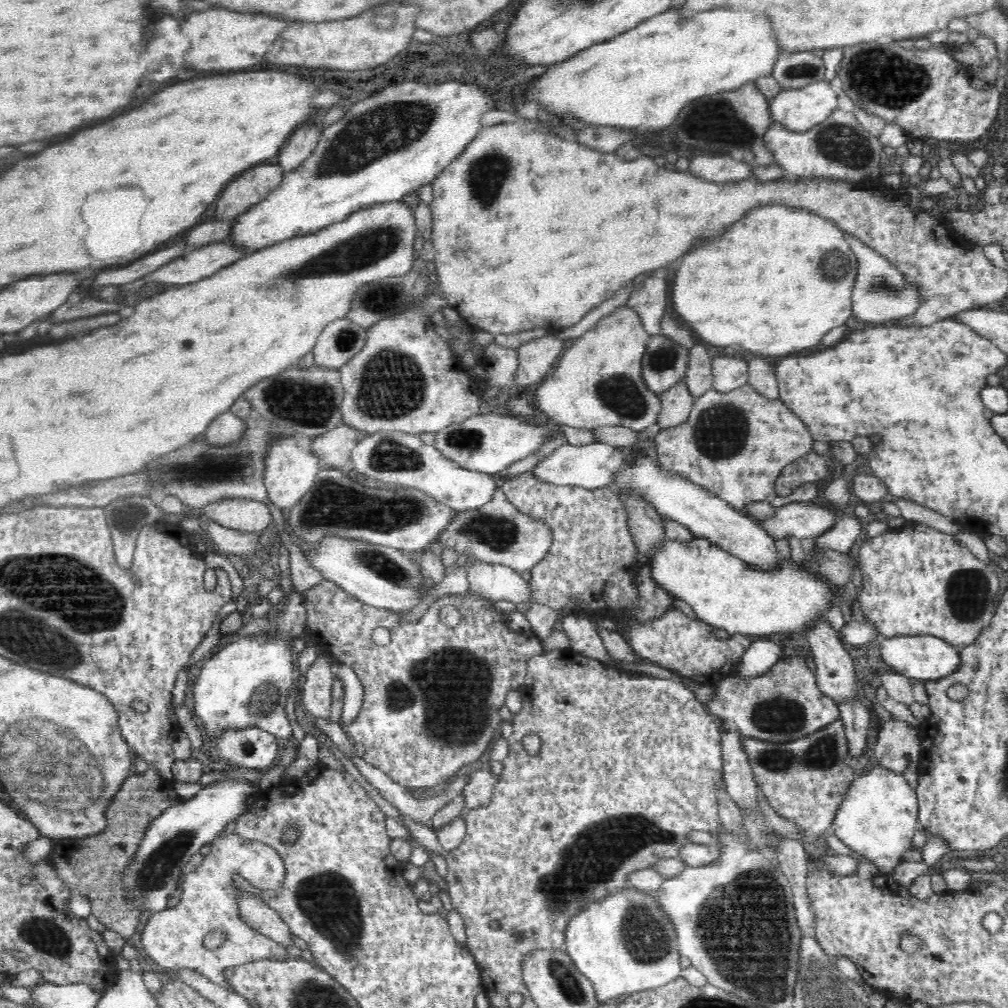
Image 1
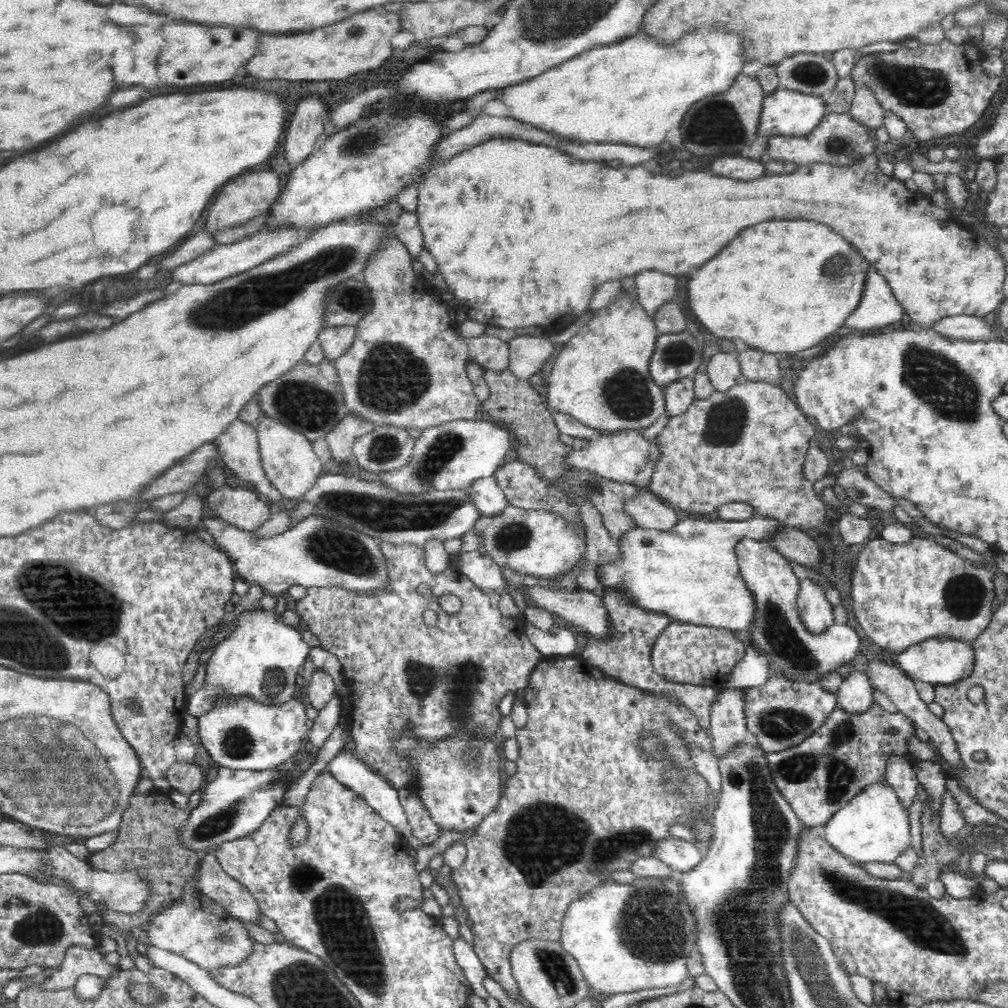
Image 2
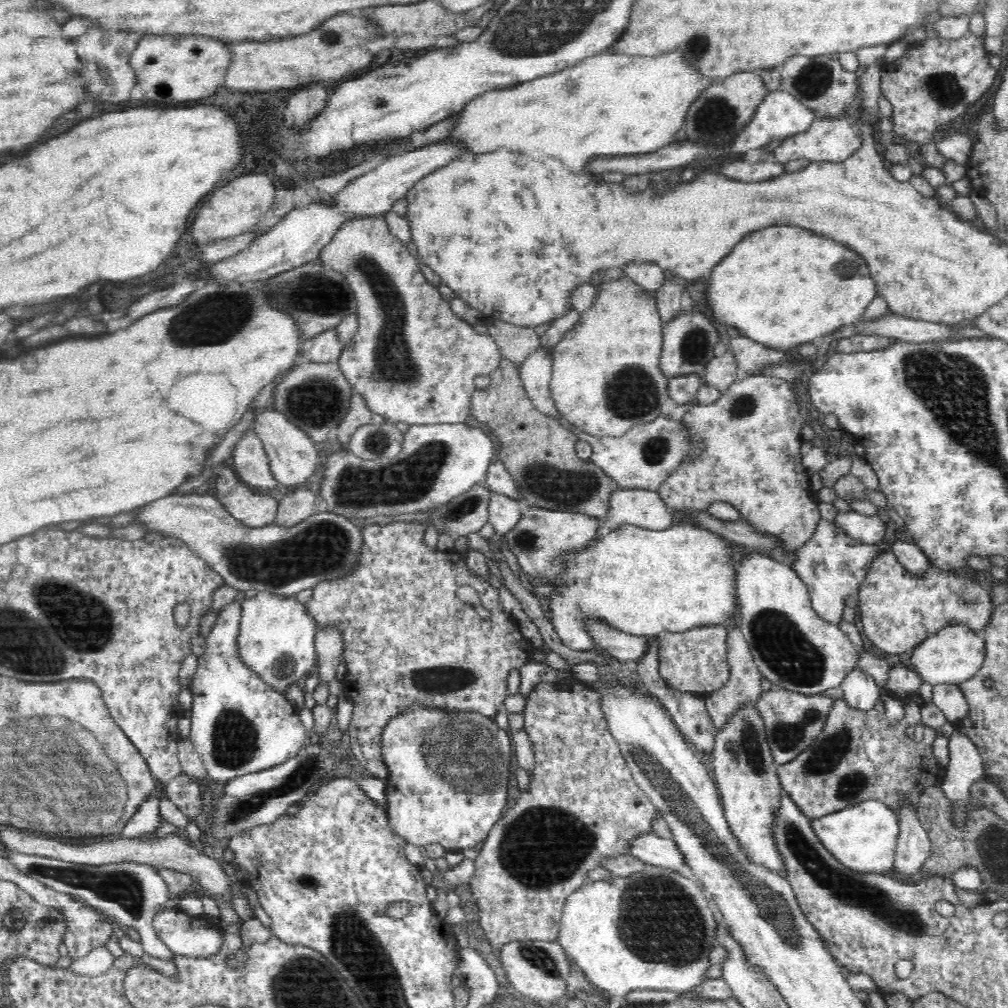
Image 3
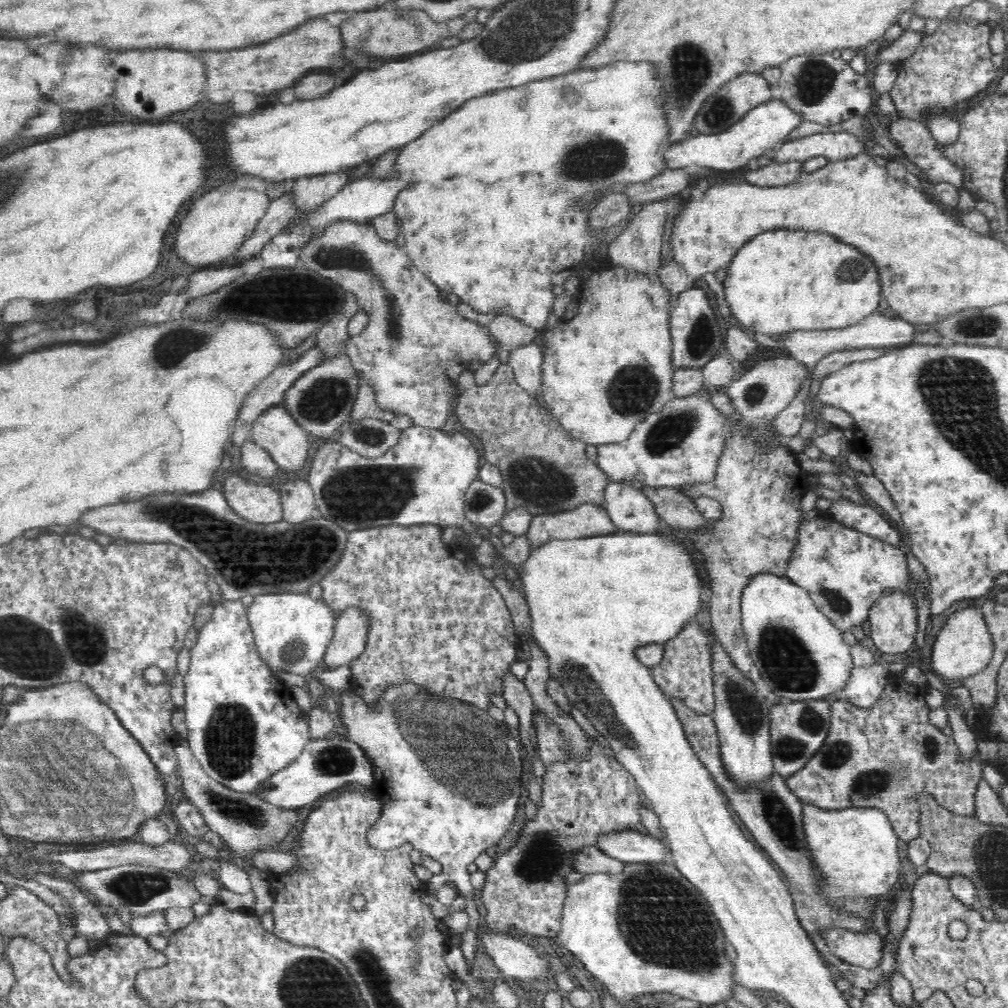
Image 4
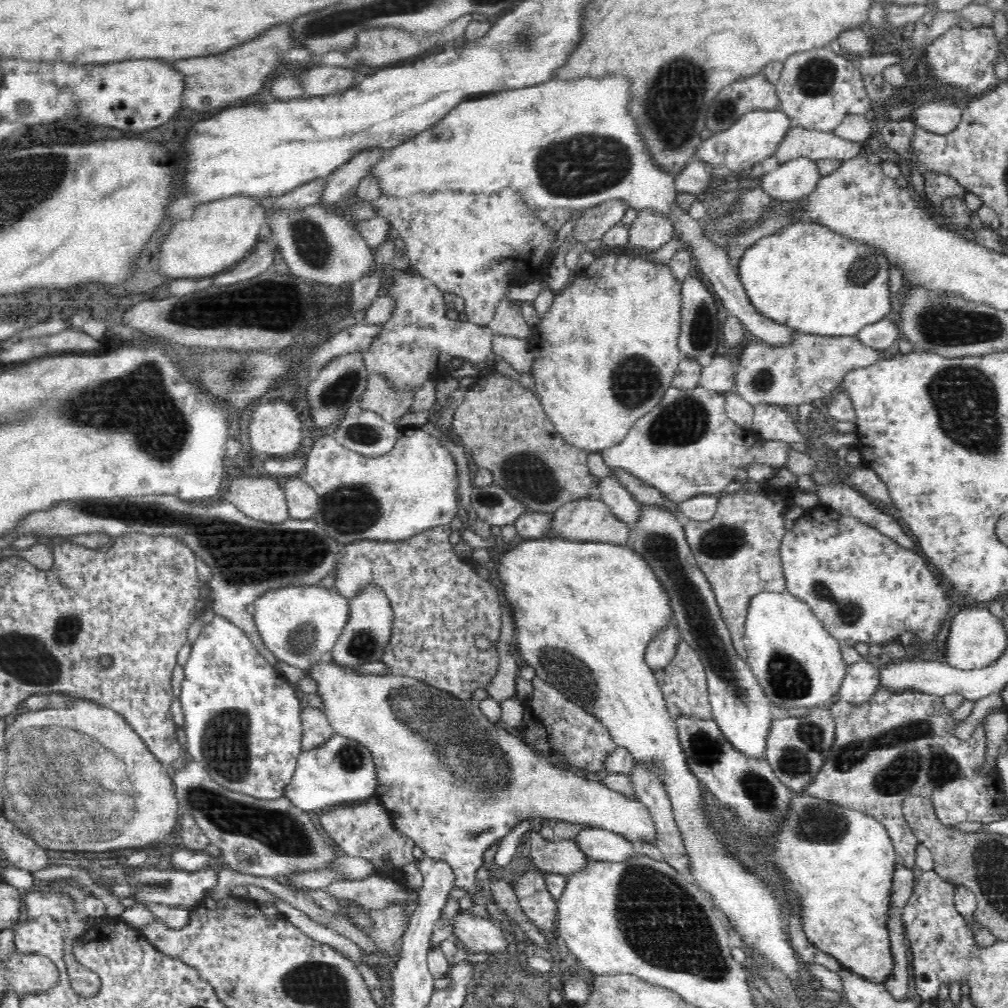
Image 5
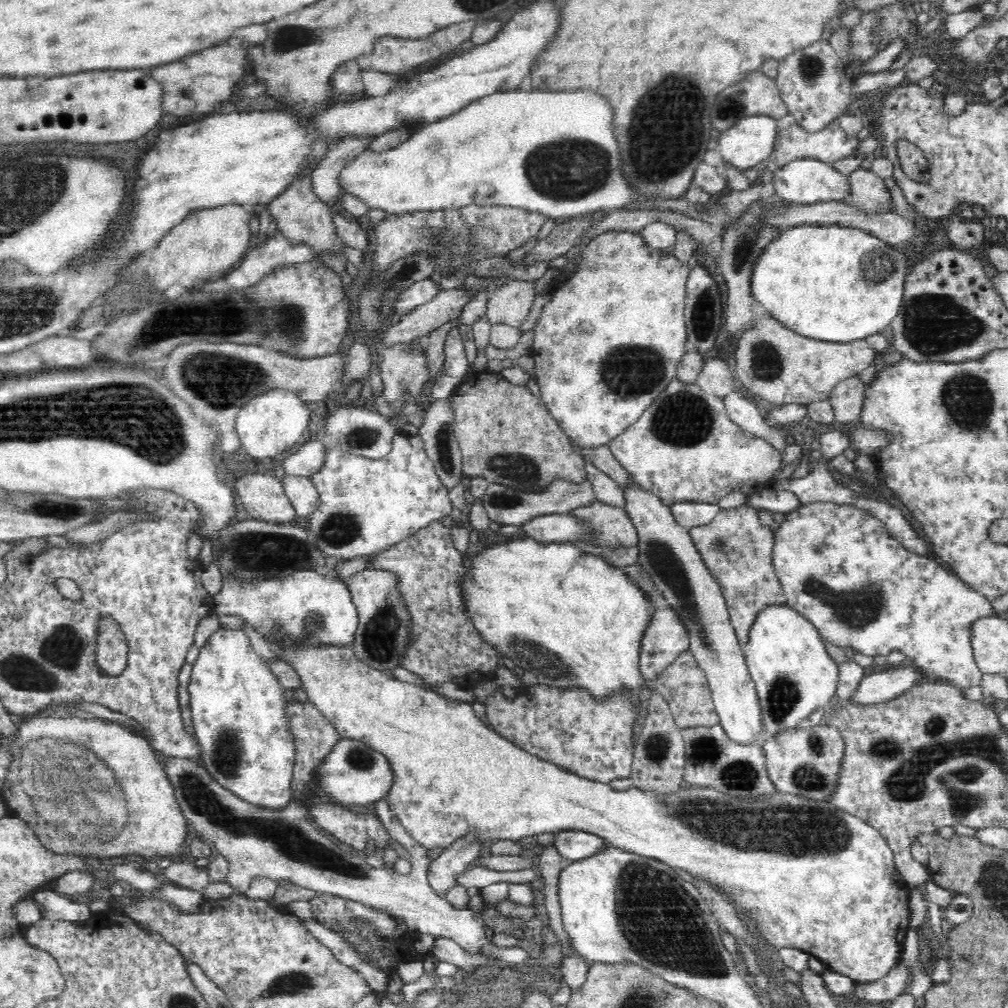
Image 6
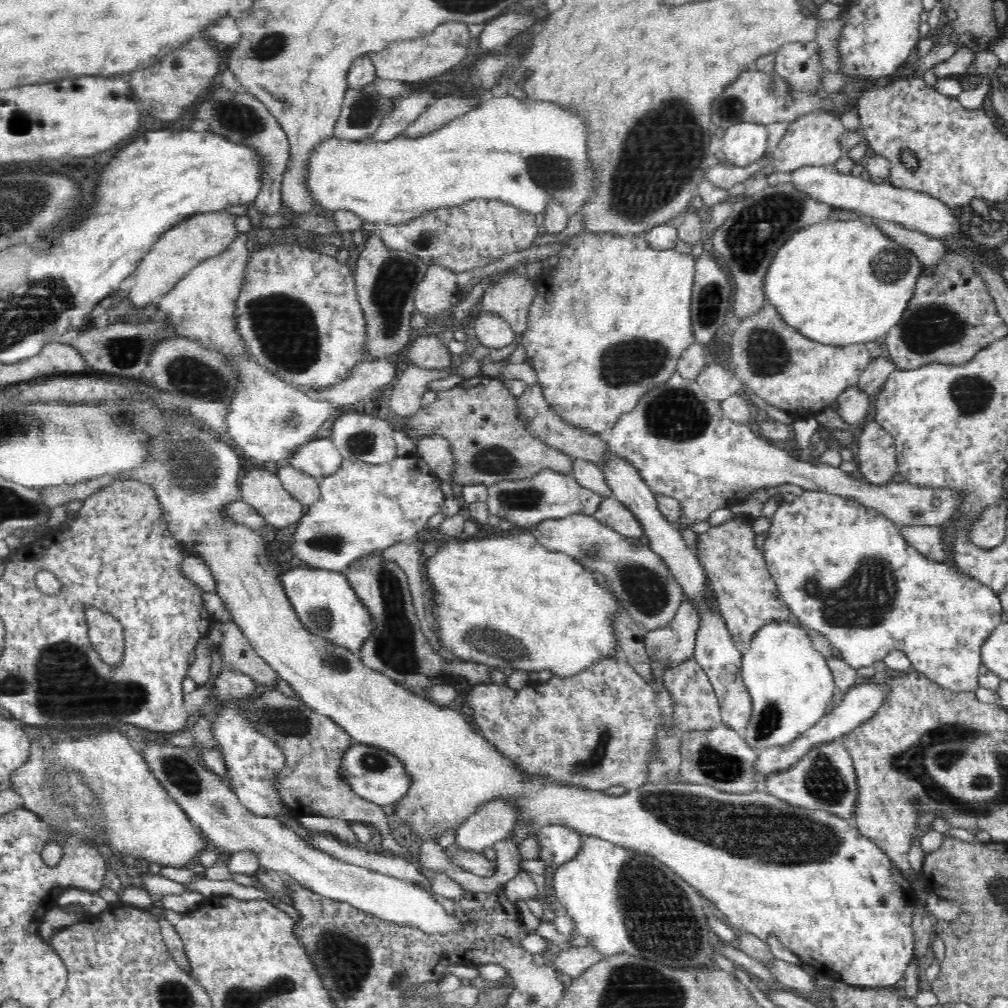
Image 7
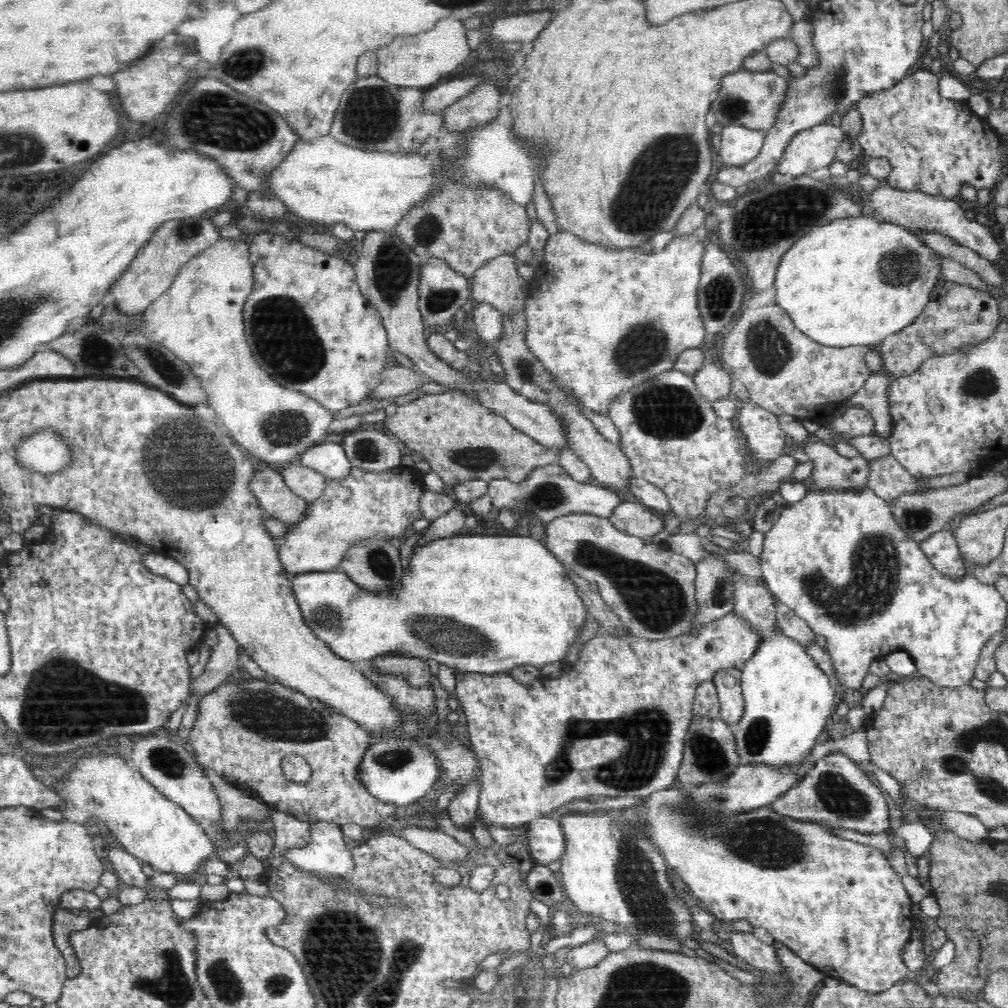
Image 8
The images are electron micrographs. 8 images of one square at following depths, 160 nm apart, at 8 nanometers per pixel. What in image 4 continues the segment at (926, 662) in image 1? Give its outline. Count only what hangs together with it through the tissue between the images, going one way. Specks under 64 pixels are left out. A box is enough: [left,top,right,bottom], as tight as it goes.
[931,605,994,683]

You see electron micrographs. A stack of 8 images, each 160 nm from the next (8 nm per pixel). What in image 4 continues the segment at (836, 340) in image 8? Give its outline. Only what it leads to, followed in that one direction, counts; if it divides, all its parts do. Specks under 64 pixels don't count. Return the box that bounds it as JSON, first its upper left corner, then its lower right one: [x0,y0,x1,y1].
[723,229,882,338]

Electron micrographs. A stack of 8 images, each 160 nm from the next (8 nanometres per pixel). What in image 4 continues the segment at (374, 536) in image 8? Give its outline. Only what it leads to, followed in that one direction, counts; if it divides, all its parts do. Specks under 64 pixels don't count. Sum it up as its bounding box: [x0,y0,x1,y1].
[308,425,480,531]

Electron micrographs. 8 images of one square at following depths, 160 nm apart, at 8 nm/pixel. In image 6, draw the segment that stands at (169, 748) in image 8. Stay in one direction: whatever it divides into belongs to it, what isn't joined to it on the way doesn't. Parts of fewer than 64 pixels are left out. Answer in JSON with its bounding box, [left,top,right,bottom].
[161,757,493,954]

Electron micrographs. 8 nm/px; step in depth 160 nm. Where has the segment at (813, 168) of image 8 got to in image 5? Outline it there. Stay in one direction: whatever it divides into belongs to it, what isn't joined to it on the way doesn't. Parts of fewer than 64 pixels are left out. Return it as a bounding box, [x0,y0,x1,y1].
[775,127,860,163]

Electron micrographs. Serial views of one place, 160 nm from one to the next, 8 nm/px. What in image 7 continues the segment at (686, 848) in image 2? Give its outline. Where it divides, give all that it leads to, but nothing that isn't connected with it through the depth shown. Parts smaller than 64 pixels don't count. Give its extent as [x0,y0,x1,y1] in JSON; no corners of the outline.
[535,824,582,865]

